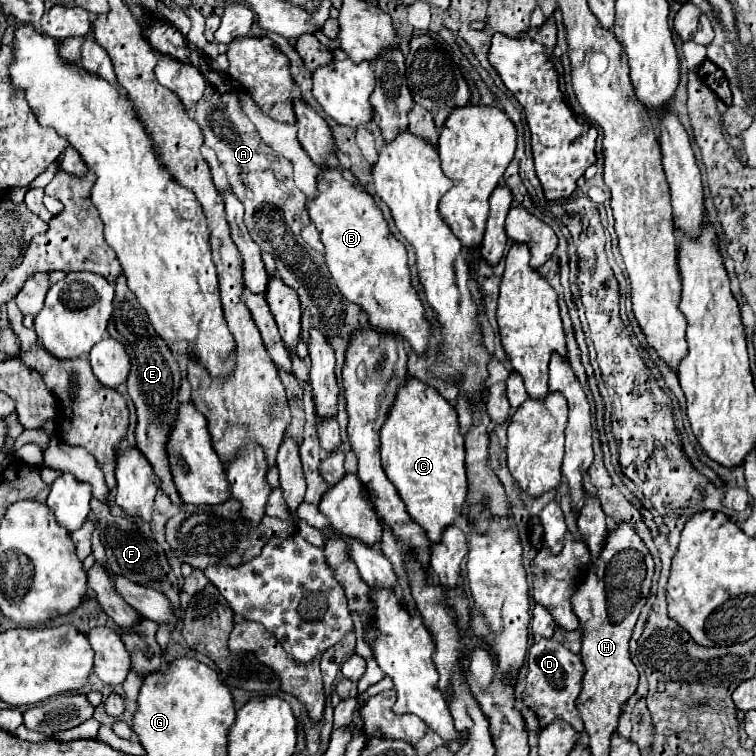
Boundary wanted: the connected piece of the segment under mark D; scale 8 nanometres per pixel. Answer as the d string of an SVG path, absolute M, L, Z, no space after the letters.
M538 639L528 651L526 689L522 693L524 709L520 709L520 713L526 721L526 727L532 731L540 731L552 719L560 717L568 721L576 731L582 731L584 725L576 711L576 697L580 693L582 675L584 675L584 665L576 653L568 651L562 643L554 639Z

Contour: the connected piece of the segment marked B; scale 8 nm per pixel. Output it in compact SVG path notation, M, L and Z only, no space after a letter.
M340 169L320 171L318 191L318 197L308 203L308 213L322 237L326 265L340 293L366 311L372 327L400 335L418 355L424 355L432 325L426 319L418 291L412 287L404 243L390 233L388 223L364 187L346 181Z

